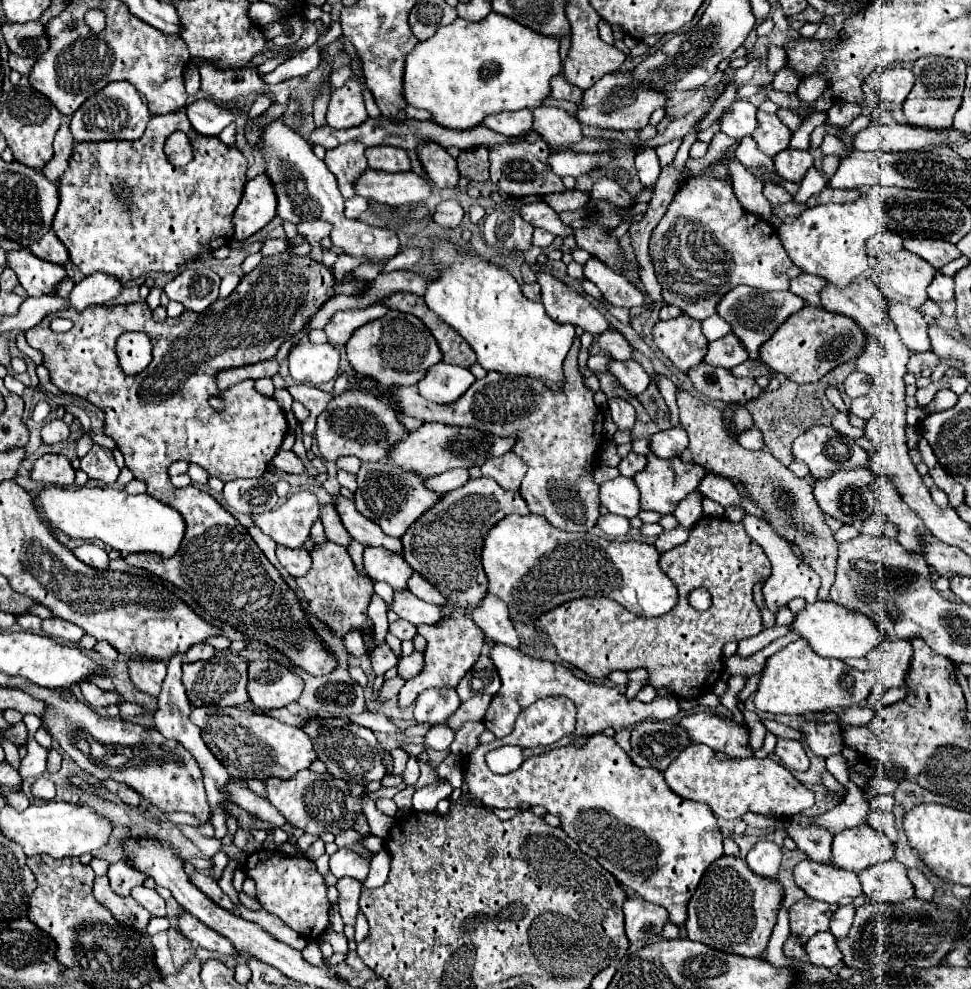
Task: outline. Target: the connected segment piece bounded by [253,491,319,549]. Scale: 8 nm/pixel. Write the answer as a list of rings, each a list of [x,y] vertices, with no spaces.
[[[299,491],[289,497],[281,507],[255,515],[253,521],[263,533],[267,533],[275,543],[297,549],[309,539],[309,529],[319,517],[317,497],[309,491]]]

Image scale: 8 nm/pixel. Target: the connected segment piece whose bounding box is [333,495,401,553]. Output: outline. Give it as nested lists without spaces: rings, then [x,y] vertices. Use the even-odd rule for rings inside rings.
[[[339,495],[335,499],[335,509],[341,517],[341,523],[345,525],[345,529],[349,531],[349,535],[359,541],[361,545],[373,545],[373,547],[385,547],[393,553],[401,553],[401,541],[399,539],[393,539],[393,537],[387,537],[381,527],[377,527],[377,523],[369,521],[367,517],[363,517],[355,503],[343,495]]]

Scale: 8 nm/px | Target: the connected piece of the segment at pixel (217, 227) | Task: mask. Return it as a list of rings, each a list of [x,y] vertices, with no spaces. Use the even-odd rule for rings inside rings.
[[[185,111],[157,115],[149,121],[145,135],[133,143],[75,143],[69,167],[61,177],[59,209],[53,219],[53,231],[69,251],[73,265],[83,275],[97,271],[117,277],[121,283],[133,281],[149,271],[177,271],[187,259],[229,245],[233,227],[231,217],[237,209],[245,179],[247,159],[235,145],[225,145],[219,137],[205,137],[193,131]],[[183,131],[193,145],[193,161],[185,167],[173,167],[163,155],[163,143],[169,133]]]

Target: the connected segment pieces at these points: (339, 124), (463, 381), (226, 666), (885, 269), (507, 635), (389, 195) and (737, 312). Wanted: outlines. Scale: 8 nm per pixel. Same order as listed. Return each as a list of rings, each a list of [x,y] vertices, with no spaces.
[[[349,79],[341,89],[331,91],[327,125],[333,129],[357,127],[367,119],[361,85],[357,79]]]
[[[441,361],[427,371],[417,387],[419,393],[433,403],[453,403],[473,385],[473,381],[475,377],[469,369]]]
[[[215,655],[209,661],[195,661],[195,663],[183,663],[183,685],[189,697],[189,703],[193,707],[201,705],[247,705],[249,695],[245,689],[247,683],[247,661],[237,655]]]
[[[901,249],[893,255],[881,255],[871,279],[883,297],[921,307],[927,301],[927,287],[937,271],[921,257]]]
[[[487,593],[487,597],[483,599],[483,605],[473,611],[473,621],[479,623],[479,627],[487,633],[487,637],[493,639],[495,643],[503,643],[519,649],[521,643],[513,623],[509,621],[507,607],[495,595]]]
[[[367,169],[357,179],[357,193],[391,207],[415,205],[431,195],[431,183],[413,171],[385,173]]]
[[[739,285],[731,289],[717,305],[717,315],[723,317],[731,325],[731,333],[741,341],[741,345],[747,349],[751,361],[759,361],[759,351],[763,343],[771,339],[771,335],[785,323],[793,313],[797,313],[801,307],[805,307],[805,301],[791,291],[763,291],[749,285]]]

